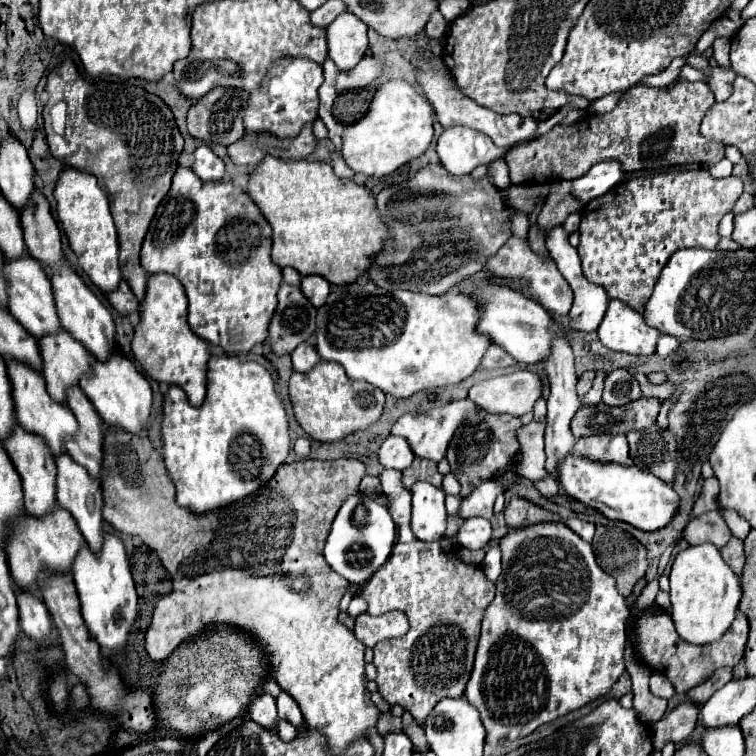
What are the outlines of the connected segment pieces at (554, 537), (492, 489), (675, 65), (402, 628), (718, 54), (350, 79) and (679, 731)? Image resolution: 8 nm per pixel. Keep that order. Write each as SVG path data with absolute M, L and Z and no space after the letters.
M546 522L546 524L534 524L534 526L510 530L504 538L500 538L498 546L502 552L502 574L496 582L496 596L490 602L490 606L486 608L484 618L482 618L482 634L480 634L478 650L476 650L476 662L474 662L472 676L466 684L466 692L464 692L466 700L470 704L474 704L476 710L480 712L480 718L486 728L486 742L492 746L496 746L500 742L524 738L524 736L532 734L538 726L552 722L558 716L564 716L572 710L578 710L584 704L588 704L590 700L596 700L598 696L606 694L610 690L610 686L614 684L614 680L618 680L618 676L626 668L624 666L624 642L626 642L626 622L630 616L628 602L618 592L616 580L598 566L592 546L588 542L584 542L582 538L578 538L578 534L574 534L564 522Z
M486 480L478 488L472 490L470 496L464 498L460 506L460 516L462 518L472 518L472 516L482 516L486 520L492 518L494 514L494 500L500 492L504 492L506 486L502 486L498 480Z
M676 58L676 60L668 66L668 70L666 70L666 72L662 72L662 74L658 74L658 76L646 76L646 78L642 78L642 82L640 82L640 84L644 84L644 86L664 88L664 86L672 84L672 82L678 78L678 72L680 72L680 68L682 68L684 64L686 64L686 60L684 60L684 58Z
M390 612L384 616L360 614L356 618L354 634L364 646L374 646L380 640L402 636L408 630L408 618L400 612Z
M718 36L718 38L714 40L714 44L712 44L712 50L714 50L714 58L716 58L716 62L718 62L720 66L728 66L728 64L730 64L730 62L728 62L728 50L730 50L730 40L728 40L728 38Z
M366 56L366 58L362 58L362 62L356 64L356 68L338 74L336 90L344 92L344 90L352 90L352 88L364 88L372 80L376 80L380 76L380 72L382 72L380 60Z
M686 700L668 712L660 722L652 726L652 744L656 750L662 750L668 742L682 744L694 732L698 720L698 704Z

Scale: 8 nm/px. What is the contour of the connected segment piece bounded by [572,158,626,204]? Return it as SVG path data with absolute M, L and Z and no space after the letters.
M614 158L602 160L594 164L582 178L574 180L572 194L586 204L592 198L602 196L608 190L612 190L624 178L626 178L626 172L622 170L622 162L614 162Z

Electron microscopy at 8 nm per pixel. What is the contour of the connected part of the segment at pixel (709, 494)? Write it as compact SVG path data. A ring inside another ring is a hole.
M716 476L706 478L706 480L704 480L704 488L702 488L702 492L700 492L700 496L698 496L696 504L694 504L692 514L696 516L696 514L710 512L710 510L718 510L718 502L716 502L718 492L720 492L720 486L718 486Z

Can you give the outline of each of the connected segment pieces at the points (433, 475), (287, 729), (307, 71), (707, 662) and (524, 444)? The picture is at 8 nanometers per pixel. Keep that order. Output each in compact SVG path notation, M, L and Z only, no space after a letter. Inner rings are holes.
M414 458L412 466L408 466L402 472L402 486L410 490L418 480L426 480L434 484L436 488L442 488L442 474L436 468L436 462L430 462L426 458Z
M278 720L278 736L284 740L284 742L292 742L296 736L298 736L298 728L294 728L290 722L284 722L284 720Z
M284 58L272 64L260 88L250 94L244 114L246 130L268 130L278 138L296 136L306 122L314 122L318 118L318 88L322 80L322 66L306 58Z
M650 608L648 612L644 612L636 618L632 644L636 648L638 660L646 662L650 668L666 674L666 678L674 684L676 692L688 692L690 688L706 682L718 668L724 668L724 666L734 668L742 660L744 646L748 640L746 616L742 616L742 614L736 616L730 630L720 640L706 644L706 646L692 646L678 636L678 632L672 624L672 618L668 614L660 614L654 610L656 608Z
M532 420L530 424L518 428L516 438L520 442L520 454L516 466L518 474L528 478L528 480L540 480L548 476L544 468L544 430L546 430L546 420Z

